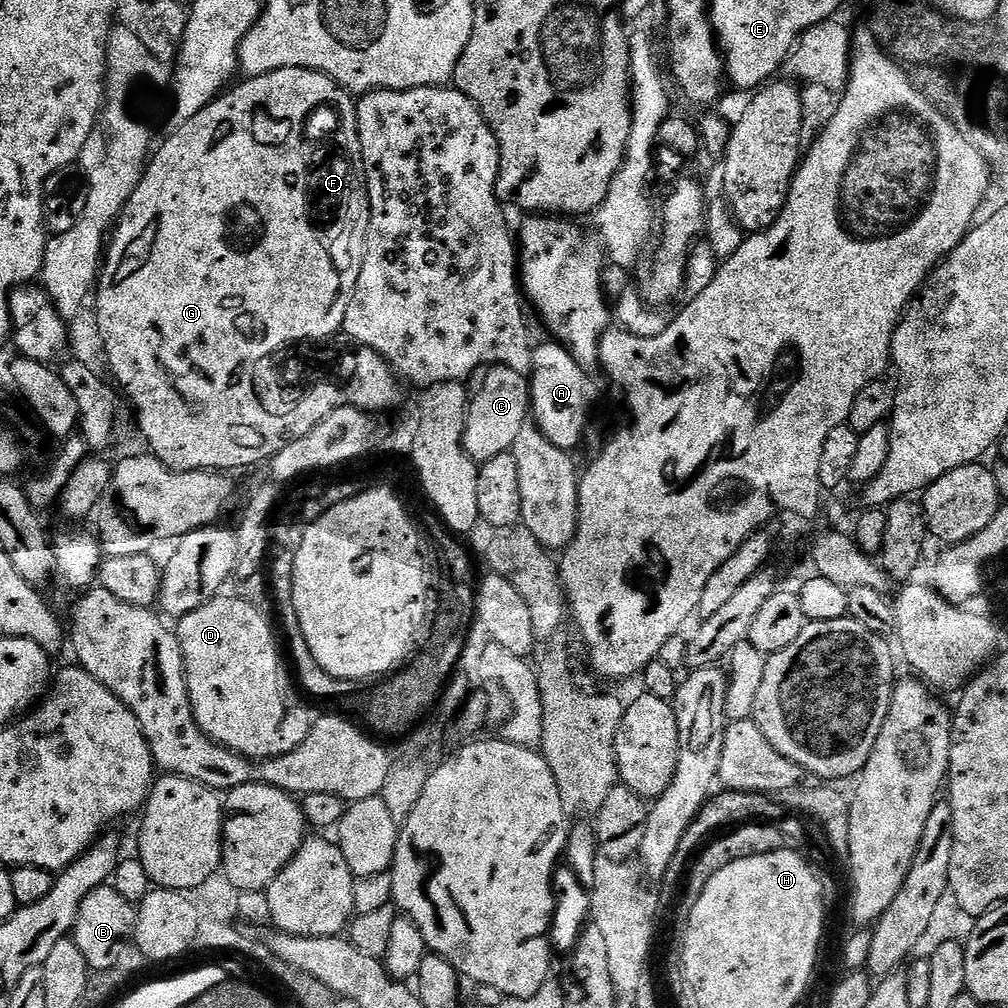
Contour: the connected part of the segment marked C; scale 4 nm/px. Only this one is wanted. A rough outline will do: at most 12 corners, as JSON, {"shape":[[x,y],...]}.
{"shape":[[483,369],[470,392],[464,449],[483,462],[529,423],[530,384]]}

